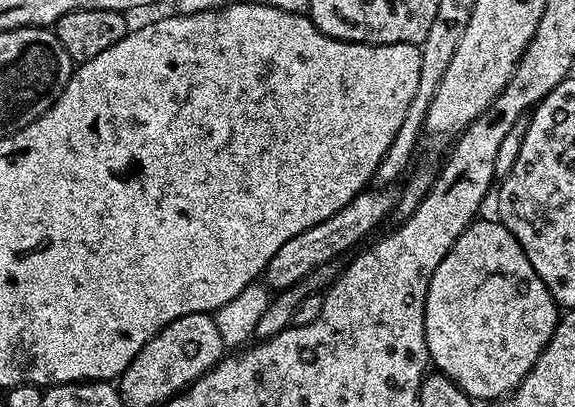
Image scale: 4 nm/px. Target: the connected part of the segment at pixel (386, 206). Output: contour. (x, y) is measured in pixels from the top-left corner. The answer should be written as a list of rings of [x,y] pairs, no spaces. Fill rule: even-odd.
[[[372,190],[360,192],[358,196],[351,198],[351,202],[347,202],[347,206],[343,206],[343,210],[331,214],[331,218],[295,234],[295,238],[291,238],[291,242],[283,242],[283,246],[279,246],[275,258],[271,258],[271,262],[265,268],[263,273],[264,283],[273,290],[300,284],[310,272],[332,265],[334,263],[332,260],[336,256],[343,255],[348,248],[354,247],[353,249],[356,249],[358,247],[356,244],[360,240],[366,239],[365,241],[368,241],[374,235],[372,232],[388,216],[390,218],[395,207],[394,197],[389,197],[385,193],[388,191],[377,191],[381,192],[372,192]]]

